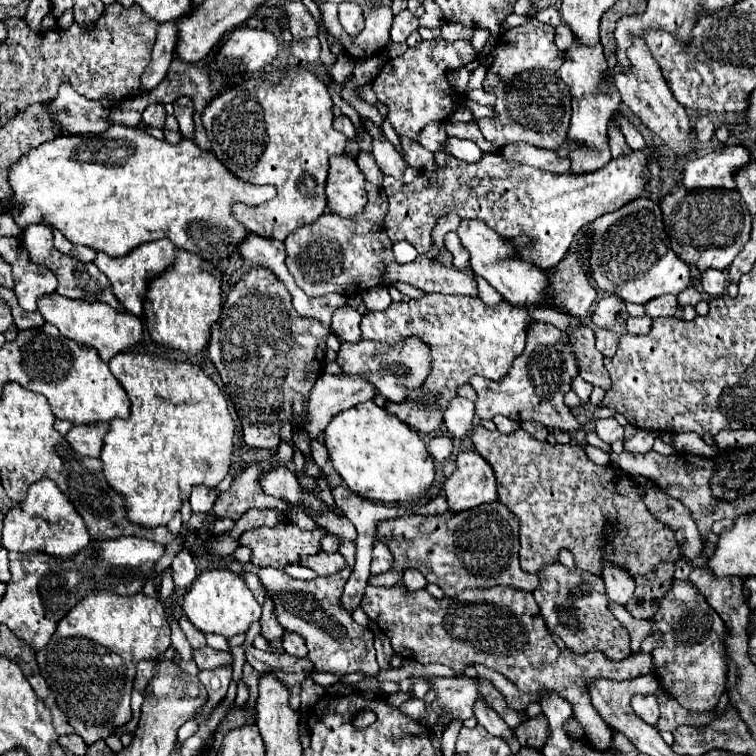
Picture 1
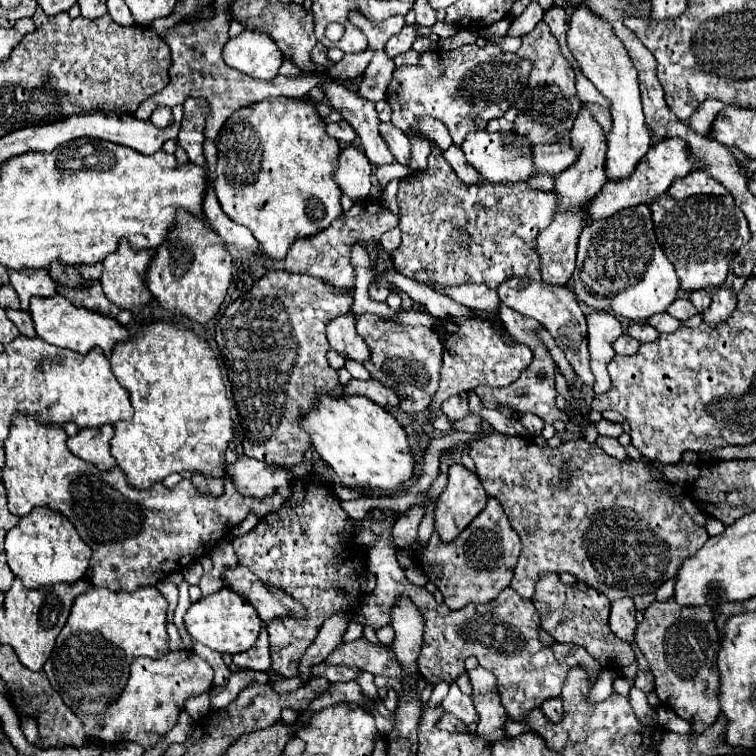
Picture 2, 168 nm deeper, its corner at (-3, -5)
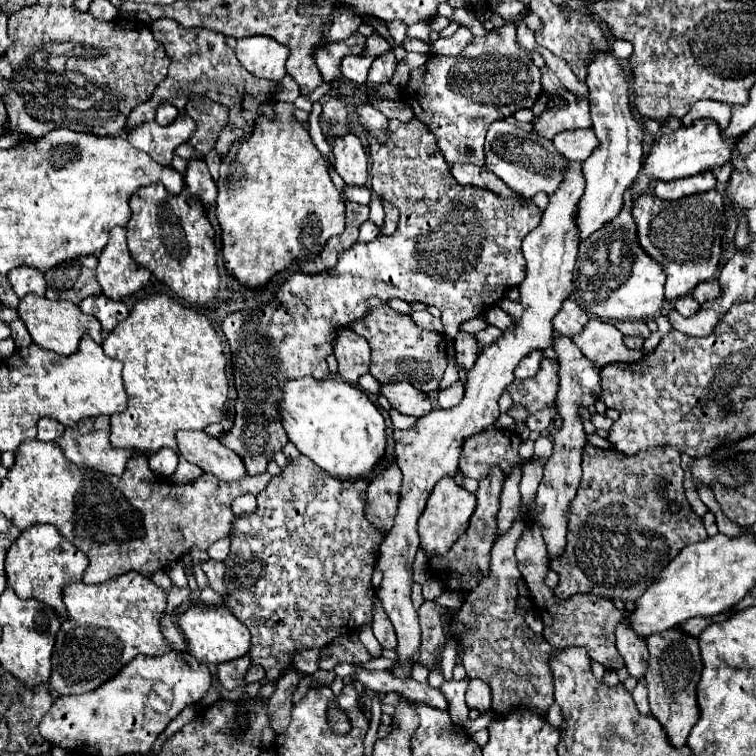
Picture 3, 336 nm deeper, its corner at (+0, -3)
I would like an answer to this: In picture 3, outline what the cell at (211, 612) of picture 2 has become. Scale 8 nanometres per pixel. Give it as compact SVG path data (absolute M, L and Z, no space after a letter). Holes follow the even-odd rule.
M205 587L205 589L201 589L199 599L201 599L199 605L189 607L179 617L179 627L189 641L189 653L197 661L203 661L205 665L209 665L209 663L219 665L219 663L233 661L233 659L247 655L249 641L251 641L249 629L237 617L233 617L231 611L221 603L221 595L217 595L211 587ZM211 605L215 605L215 607L211 609Z

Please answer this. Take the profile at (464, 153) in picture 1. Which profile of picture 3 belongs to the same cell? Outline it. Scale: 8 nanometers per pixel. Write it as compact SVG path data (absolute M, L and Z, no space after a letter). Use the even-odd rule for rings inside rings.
M493 121L485 139L485 167L517 191L521 197L533 199L539 191L551 195L563 181L567 159L555 149L551 139L539 137L533 131L523 131L507 121Z

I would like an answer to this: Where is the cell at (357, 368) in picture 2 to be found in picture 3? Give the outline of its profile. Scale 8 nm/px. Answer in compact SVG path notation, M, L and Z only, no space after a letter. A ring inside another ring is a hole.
M363 375L361 379L359 379L359 387L365 391L365 393L371 393L371 395L377 395L377 391L379 391L379 387L381 387L381 383L373 377L373 375Z

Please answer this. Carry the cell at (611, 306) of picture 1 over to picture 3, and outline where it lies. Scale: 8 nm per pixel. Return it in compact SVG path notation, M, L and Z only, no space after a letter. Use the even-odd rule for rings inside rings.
M589 319L583 331L573 337L573 343L597 367L605 367L615 361L637 361L641 357L641 353L623 345L623 335L615 329L615 325L599 319Z

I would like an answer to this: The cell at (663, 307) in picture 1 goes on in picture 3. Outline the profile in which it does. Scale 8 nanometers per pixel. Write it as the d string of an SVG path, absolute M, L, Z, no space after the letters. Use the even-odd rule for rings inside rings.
M685 295L685 297L681 297L681 299L675 301L675 309L677 309L683 317L691 317L691 315L697 313L699 303L697 303L691 295Z

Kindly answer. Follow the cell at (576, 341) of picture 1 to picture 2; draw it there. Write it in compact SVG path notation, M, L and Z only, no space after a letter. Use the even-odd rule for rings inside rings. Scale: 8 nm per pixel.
M508 279L506 283L498 285L498 297L502 303L506 303L508 307L512 307L514 311L538 319L548 333L556 339L558 347L566 353L566 359L570 361L570 365L574 367L578 379L592 387L594 385L594 373L590 371L590 361L588 361L588 331L586 331L586 317L582 313L582 309L578 307L576 295L568 289L568 287L554 287L550 283L542 283L534 281L534 279Z

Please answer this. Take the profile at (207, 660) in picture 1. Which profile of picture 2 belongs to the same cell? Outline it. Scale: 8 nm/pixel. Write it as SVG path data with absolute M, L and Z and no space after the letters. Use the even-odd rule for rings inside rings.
M184 649L178 653L168 653L162 659L138 657L130 667L130 679L124 693L114 705L110 705L102 721L94 721L82 713L76 715L82 721L86 737L92 745L136 741L144 749L150 749L176 725L178 711L184 707L186 695L200 695L202 691L208 691L212 687L212 677L212 667L194 651Z

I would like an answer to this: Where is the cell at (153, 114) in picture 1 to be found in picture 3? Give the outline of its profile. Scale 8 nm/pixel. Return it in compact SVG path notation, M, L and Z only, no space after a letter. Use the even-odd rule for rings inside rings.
M161 103L159 105L159 109L157 109L157 123L159 125L171 125L175 119L177 119L177 115L179 115L179 111L177 111L177 107L173 107L171 103Z

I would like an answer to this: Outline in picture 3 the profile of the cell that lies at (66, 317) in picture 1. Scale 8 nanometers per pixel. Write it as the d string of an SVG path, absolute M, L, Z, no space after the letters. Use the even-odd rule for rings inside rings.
M27 295L21 299L19 307L17 307L19 319L25 323L31 339L35 345L39 345L41 349L47 351L55 351L61 355L71 355L77 351L77 345L81 341L81 337L87 333L93 337L95 343L101 343L101 325L95 317L85 315L75 303L71 301L49 301L45 297L37 297L37 295Z

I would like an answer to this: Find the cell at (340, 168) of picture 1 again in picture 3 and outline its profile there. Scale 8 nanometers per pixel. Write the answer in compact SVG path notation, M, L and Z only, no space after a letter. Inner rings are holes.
M347 133L333 141L333 167L347 185L367 183L367 151L357 135Z

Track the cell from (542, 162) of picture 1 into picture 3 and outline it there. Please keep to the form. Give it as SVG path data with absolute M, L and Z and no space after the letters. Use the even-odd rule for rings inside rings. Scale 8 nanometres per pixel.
M593 129L563 131L553 139L559 153L569 161L585 161L593 149L599 147L599 139Z

